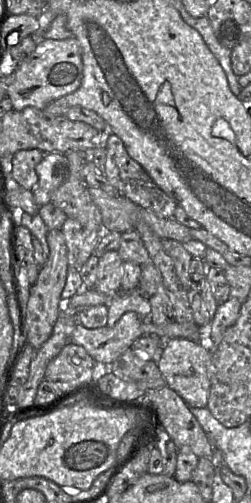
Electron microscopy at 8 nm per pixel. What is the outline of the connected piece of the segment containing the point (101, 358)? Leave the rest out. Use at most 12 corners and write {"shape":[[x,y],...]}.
{"shape":[[133,311],[113,327],[77,323],[70,342],[113,363],[142,336]]}

